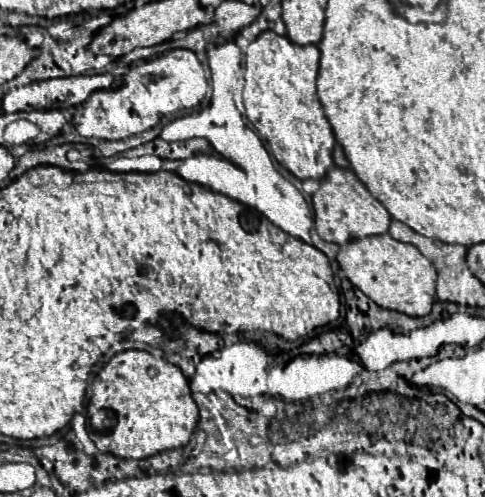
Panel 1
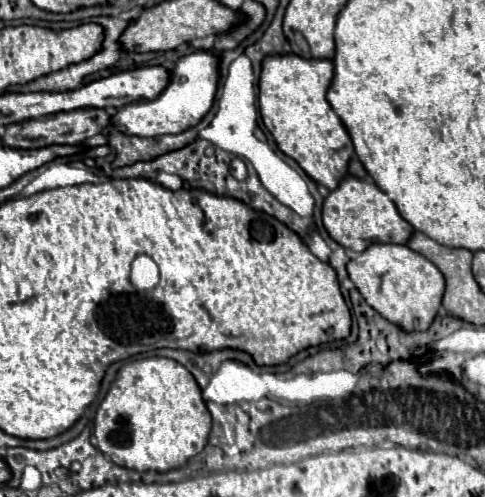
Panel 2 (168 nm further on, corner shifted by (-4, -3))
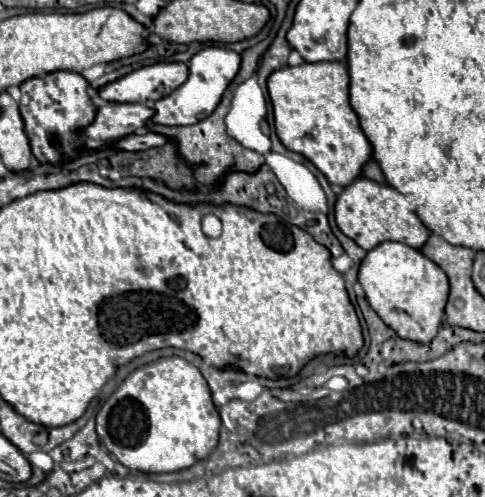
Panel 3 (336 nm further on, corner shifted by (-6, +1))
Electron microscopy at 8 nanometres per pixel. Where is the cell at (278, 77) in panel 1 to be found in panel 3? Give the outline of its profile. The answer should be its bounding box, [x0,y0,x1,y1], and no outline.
[268,62,372,186]

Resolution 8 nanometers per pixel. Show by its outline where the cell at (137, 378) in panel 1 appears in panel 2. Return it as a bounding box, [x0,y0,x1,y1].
[94,358,210,472]

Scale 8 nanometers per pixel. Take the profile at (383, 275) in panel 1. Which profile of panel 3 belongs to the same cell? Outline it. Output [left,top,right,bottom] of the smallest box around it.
[358,242,448,344]

